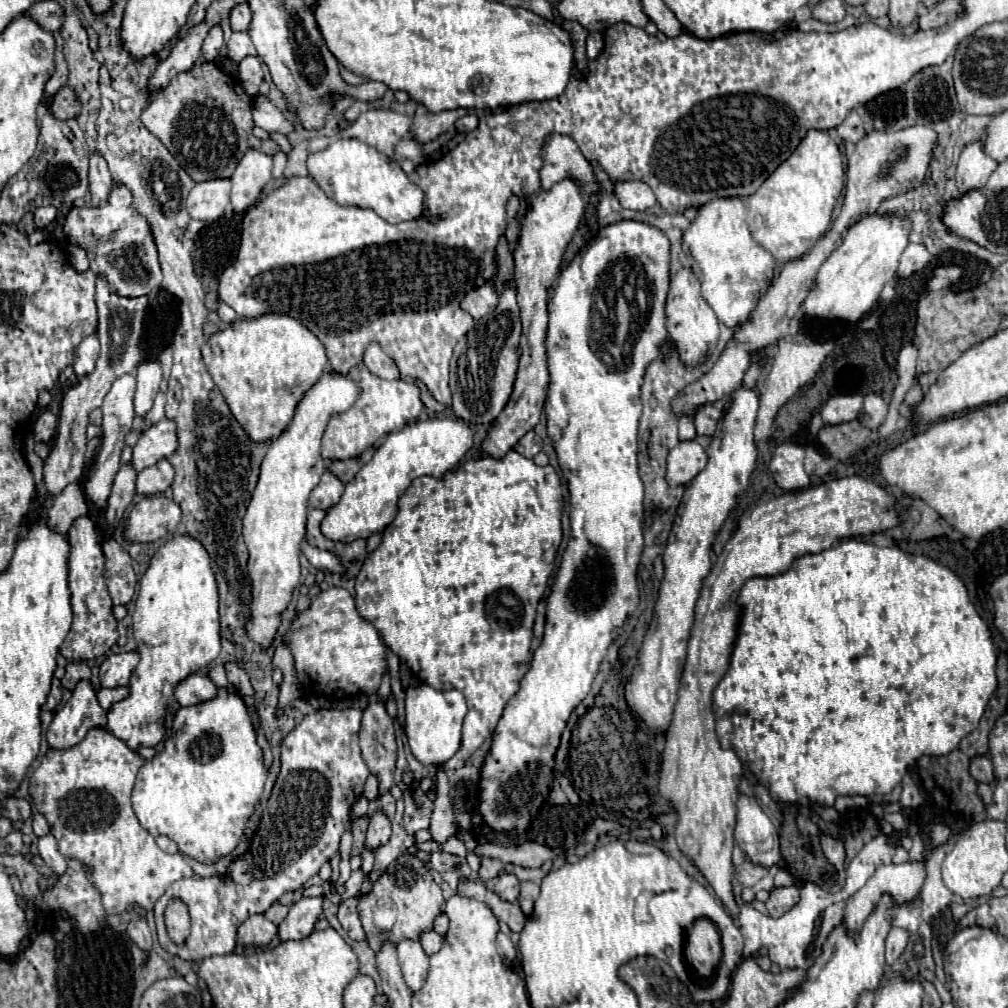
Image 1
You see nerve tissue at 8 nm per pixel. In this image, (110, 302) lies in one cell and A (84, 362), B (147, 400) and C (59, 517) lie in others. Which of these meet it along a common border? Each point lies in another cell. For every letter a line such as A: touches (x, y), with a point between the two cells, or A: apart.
A: touches (97, 357)
B: touches (138, 366)
C: touches (64, 488)

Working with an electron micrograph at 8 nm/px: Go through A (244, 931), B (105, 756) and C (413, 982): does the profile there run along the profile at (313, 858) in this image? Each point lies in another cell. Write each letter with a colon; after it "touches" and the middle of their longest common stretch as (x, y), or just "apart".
A: touches (242, 922)
B: touches (167, 889)
C: apart

